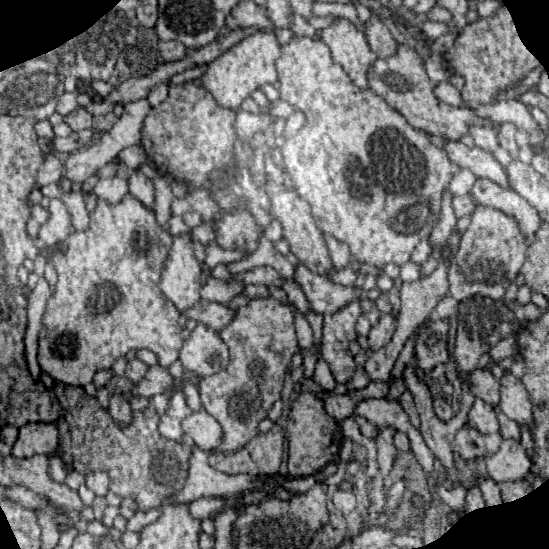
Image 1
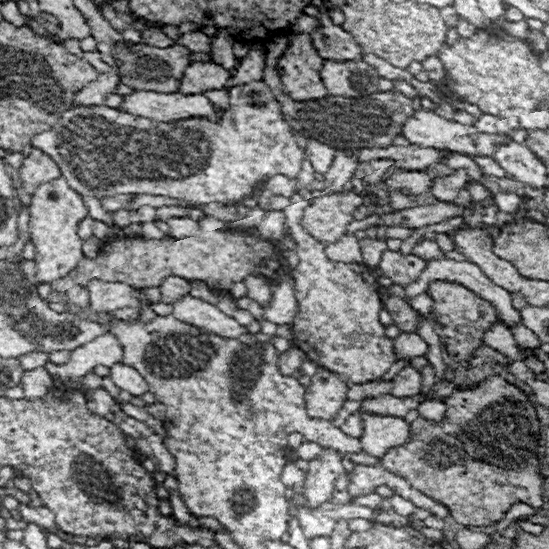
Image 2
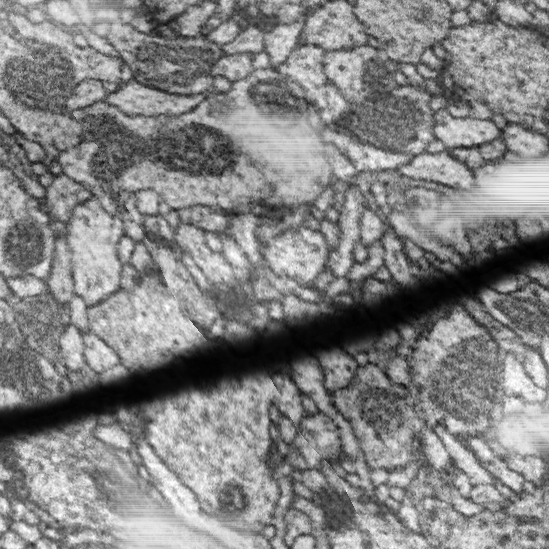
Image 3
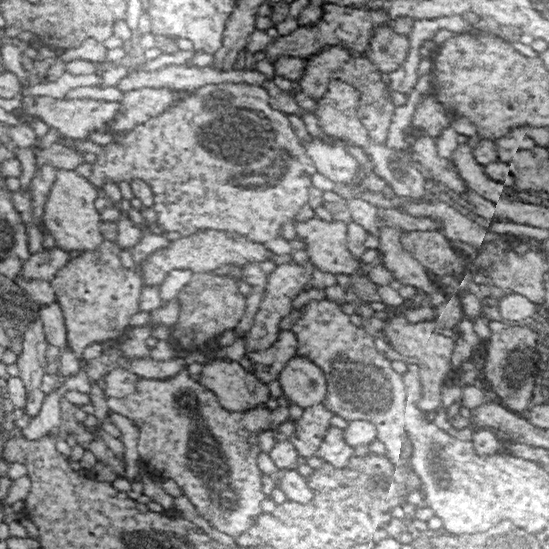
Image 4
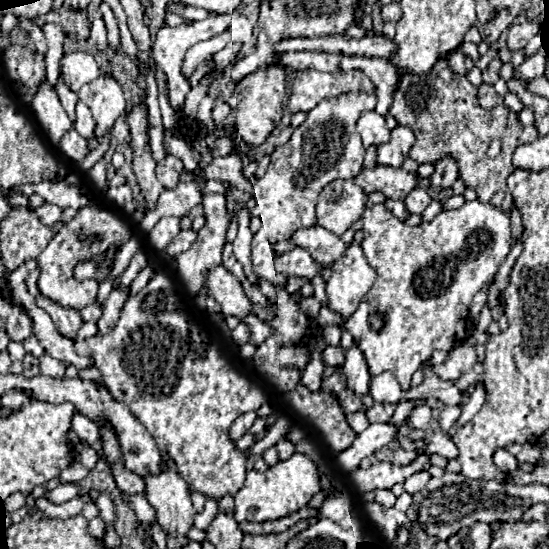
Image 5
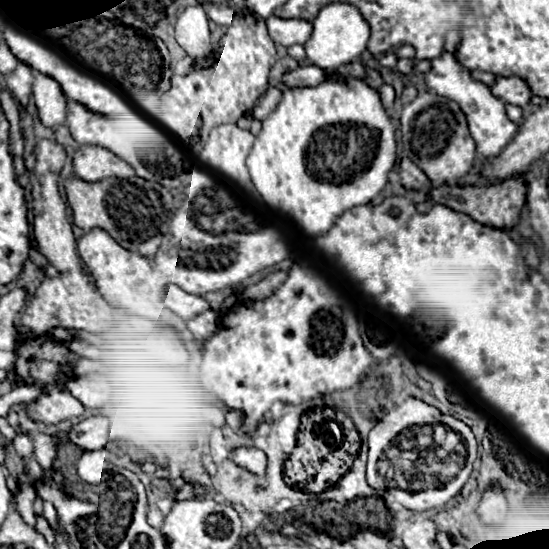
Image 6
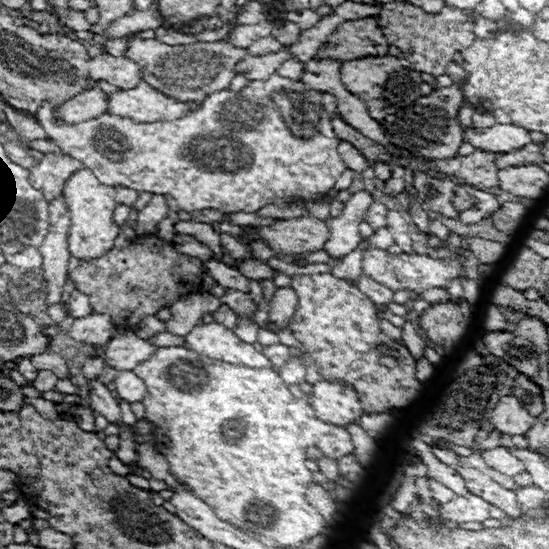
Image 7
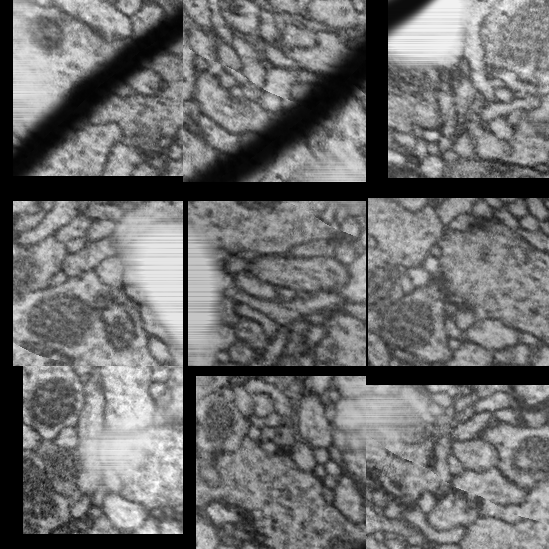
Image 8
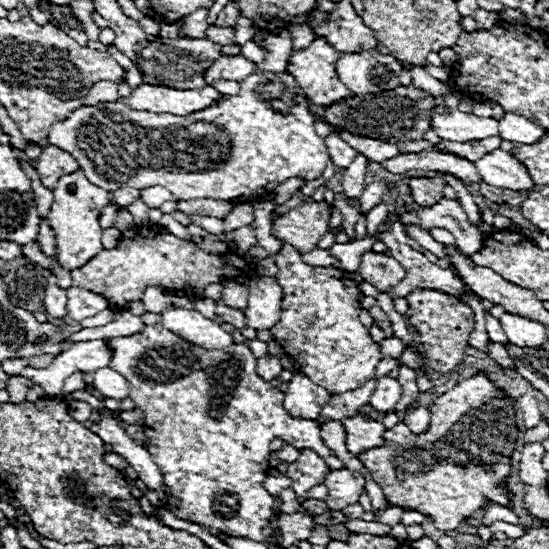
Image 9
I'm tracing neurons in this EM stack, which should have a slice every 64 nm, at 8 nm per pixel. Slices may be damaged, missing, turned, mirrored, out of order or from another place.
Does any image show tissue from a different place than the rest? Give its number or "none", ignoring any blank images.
6

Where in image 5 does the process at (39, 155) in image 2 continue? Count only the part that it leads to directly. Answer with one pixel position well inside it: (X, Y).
(264, 545)

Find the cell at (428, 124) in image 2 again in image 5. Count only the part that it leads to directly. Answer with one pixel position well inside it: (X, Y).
(52, 116)

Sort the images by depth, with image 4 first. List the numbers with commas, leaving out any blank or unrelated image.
4, 5, 1, 8, 7, 3, 9, 2

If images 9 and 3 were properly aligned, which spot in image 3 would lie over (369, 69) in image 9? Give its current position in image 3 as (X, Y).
(364, 68)

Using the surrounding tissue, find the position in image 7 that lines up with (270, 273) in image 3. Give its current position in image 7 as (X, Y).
(278, 250)

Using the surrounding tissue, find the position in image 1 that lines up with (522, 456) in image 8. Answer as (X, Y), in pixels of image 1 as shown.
(399, 76)

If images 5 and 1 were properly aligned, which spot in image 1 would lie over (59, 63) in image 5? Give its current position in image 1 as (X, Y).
(527, 467)

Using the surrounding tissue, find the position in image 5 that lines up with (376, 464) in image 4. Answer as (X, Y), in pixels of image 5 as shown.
(402, 107)

